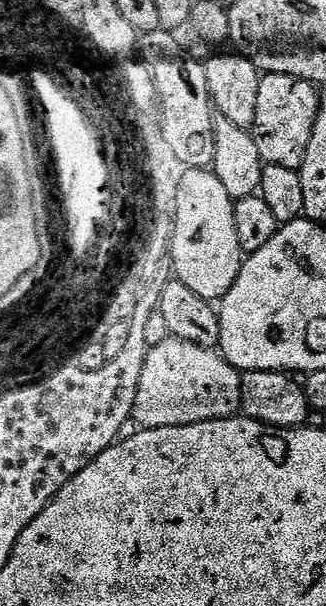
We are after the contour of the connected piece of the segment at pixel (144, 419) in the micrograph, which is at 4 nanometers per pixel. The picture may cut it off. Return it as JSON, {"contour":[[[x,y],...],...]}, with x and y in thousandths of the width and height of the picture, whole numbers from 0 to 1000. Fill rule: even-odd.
{"contour":[[[515,561],[457,573],[448,584],[448,604],[436,604],[436,625],[423,630],[423,657],[411,657],[405,693],[433,708],[518,706],[571,703],[635,693],[702,693],[736,680],[739,616],[706,596],[690,594],[672,579],[595,571],[595,564]]]}

